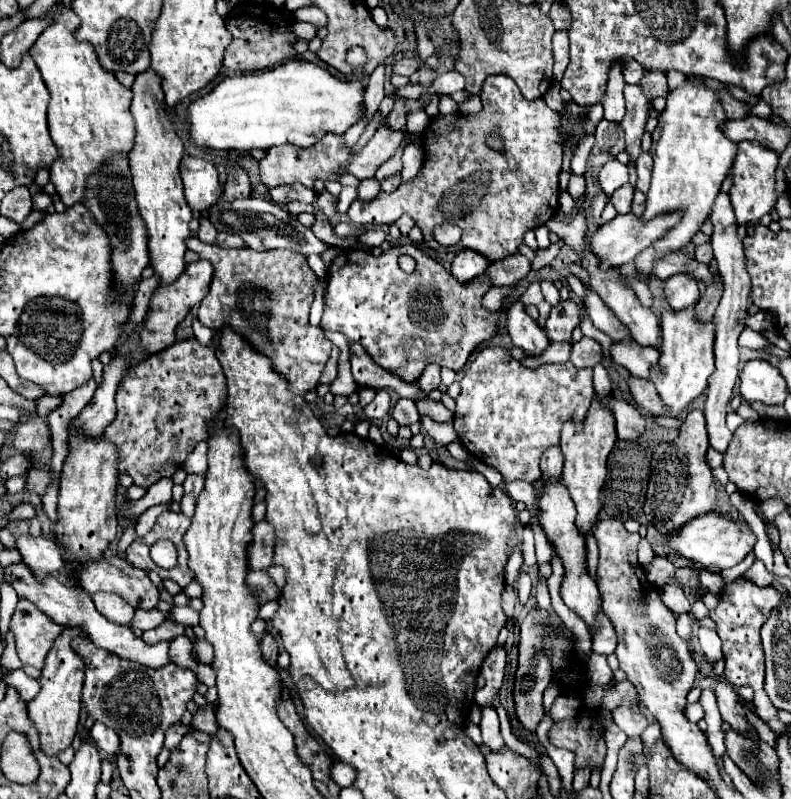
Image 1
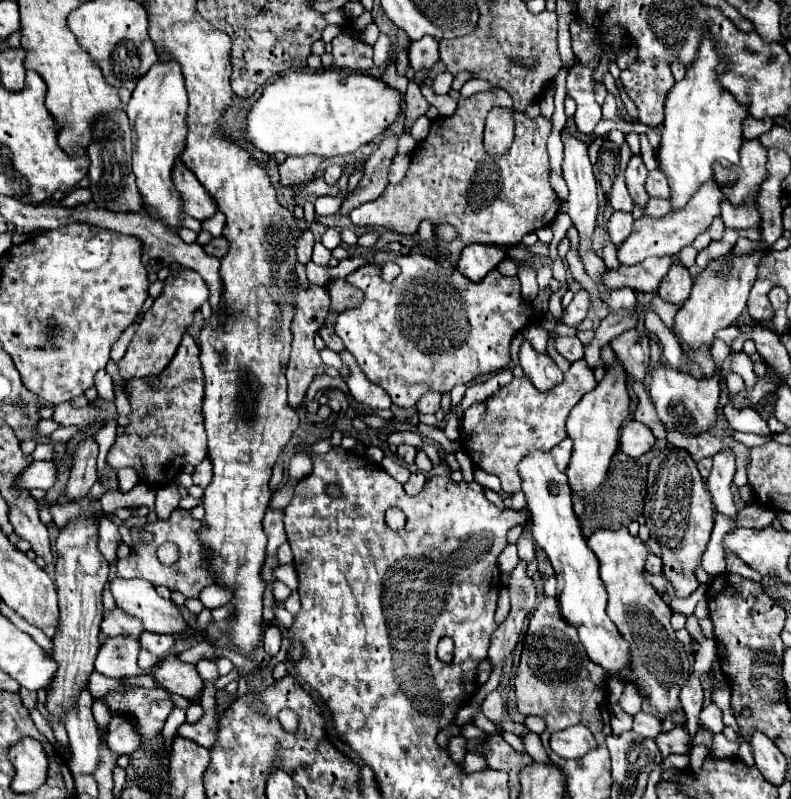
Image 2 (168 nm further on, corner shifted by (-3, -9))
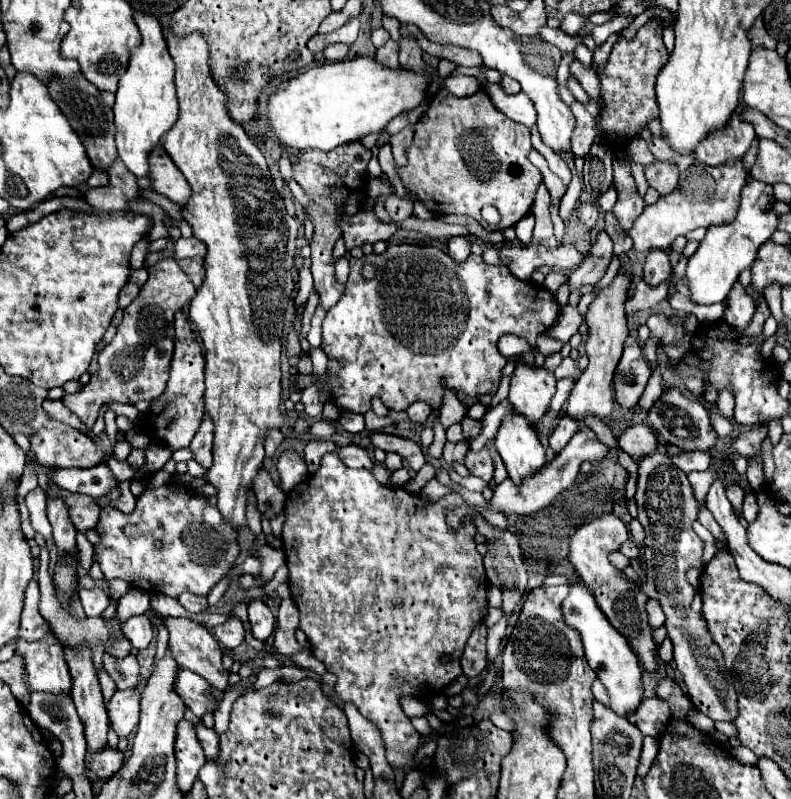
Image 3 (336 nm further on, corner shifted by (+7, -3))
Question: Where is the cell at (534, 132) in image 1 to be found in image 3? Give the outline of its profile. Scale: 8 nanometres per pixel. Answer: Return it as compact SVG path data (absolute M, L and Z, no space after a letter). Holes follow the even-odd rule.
M441 87L429 101L427 111L415 125L413 141L409 149L405 151L407 165L397 167L397 173L403 181L403 185L417 195L417 199L431 209L435 215L443 213L459 213L469 215L477 219L487 231L503 231L507 227L513 227L517 221L521 221L533 205L533 195L543 181L541 171L527 159L531 151L531 133L525 125L515 123L507 119L489 99L487 93L477 91L471 97L455 97L445 87ZM485 205L493 205L501 221L499 223L487 223L481 217L481 209Z

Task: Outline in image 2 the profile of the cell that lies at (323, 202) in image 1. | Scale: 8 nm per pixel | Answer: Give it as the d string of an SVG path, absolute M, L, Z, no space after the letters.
M389 135L377 145L377 149L371 153L371 157L365 163L365 175L359 181L357 189L343 199L341 215L349 215L355 207L377 199L385 191L385 187L389 185L389 179L387 179L389 167L393 163L393 157L397 155L397 143L399 143L399 137Z

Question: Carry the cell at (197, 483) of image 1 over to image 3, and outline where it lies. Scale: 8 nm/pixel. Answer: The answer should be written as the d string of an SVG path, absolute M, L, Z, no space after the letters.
M203 415L203 421L191 441L191 451L193 451L193 459L203 465L205 469L211 467L211 445L213 445L213 423L211 423L211 417Z

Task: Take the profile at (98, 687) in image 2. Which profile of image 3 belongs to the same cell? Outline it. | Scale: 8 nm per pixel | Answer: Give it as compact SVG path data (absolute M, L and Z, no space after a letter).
M139 689L115 691L113 699L109 701L107 705L109 719L119 737L127 737L139 723L139 701L141 701Z

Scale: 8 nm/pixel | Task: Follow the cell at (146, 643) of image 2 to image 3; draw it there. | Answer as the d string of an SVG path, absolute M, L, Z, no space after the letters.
M135 615L129 617L127 621L123 621L123 635L129 639L129 643L135 649L145 649L151 639L153 639L153 629L151 629L151 621L145 615Z

